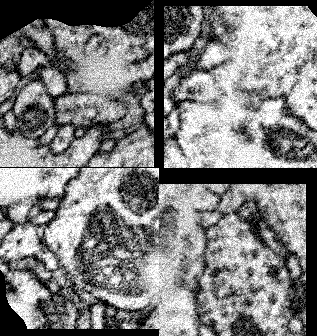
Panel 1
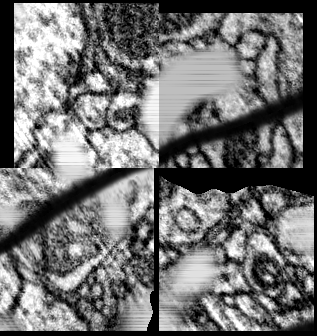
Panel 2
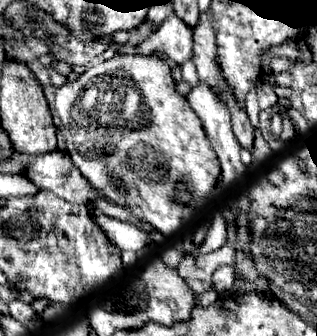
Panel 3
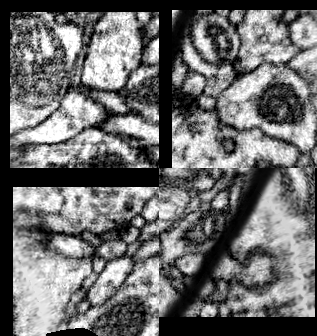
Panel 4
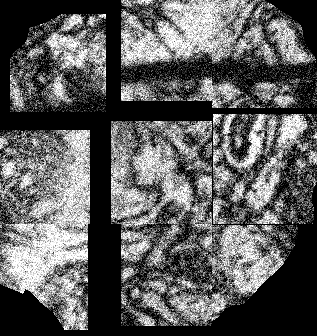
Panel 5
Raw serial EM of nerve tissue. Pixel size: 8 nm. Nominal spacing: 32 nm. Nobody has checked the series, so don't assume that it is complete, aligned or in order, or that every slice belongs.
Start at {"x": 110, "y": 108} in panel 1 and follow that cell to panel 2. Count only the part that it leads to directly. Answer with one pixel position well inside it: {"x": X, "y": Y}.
{"x": 217, "y": 280}

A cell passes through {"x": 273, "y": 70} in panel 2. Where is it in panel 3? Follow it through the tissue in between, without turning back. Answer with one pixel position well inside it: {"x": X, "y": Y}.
{"x": 126, "y": 236}

